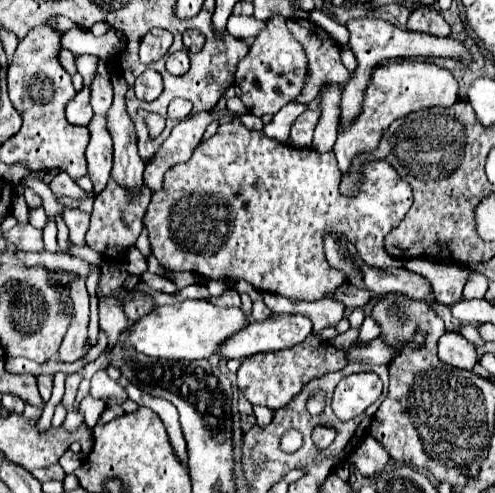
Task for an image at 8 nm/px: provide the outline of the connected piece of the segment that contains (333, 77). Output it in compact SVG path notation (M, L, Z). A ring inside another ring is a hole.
M287 20L287 28L293 38L305 48L309 74L305 76L305 88L297 96L299 104L309 104L317 98L321 84L325 82L345 83L351 73L341 64L340 47L331 36L315 26L311 20Z

